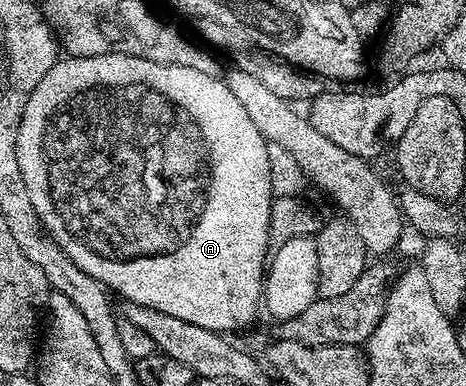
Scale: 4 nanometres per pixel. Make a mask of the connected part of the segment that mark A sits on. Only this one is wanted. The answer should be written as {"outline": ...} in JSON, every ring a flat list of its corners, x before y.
{"outline":[[111,51,91,57,67,56,59,59,48,75,36,83,36,91,32,91,24,107,16,135,16,159,20,163,20,175,39,224,75,268,106,286,111,294,119,293,122,301,155,309,214,333,230,335,237,325,252,324,263,304,262,286,268,268,268,219,272,200,268,147,260,131,256,131,252,119,248,119,244,103,232,95,229,84,223,78,221,81,198,68,202,67,194,63,167,63,134,51]]}

